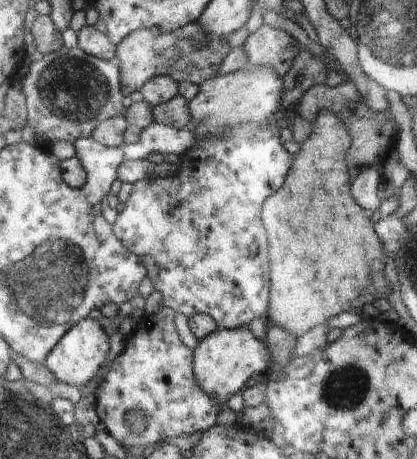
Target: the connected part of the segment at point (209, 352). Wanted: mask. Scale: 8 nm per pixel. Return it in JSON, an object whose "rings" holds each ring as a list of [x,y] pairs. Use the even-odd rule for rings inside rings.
{"rings":[[[249,327],[217,329],[200,340],[192,351],[192,369],[198,385],[219,404],[226,404],[232,394],[261,378],[268,367],[270,354],[264,340],[257,339]]]}

